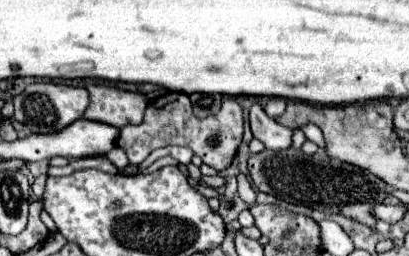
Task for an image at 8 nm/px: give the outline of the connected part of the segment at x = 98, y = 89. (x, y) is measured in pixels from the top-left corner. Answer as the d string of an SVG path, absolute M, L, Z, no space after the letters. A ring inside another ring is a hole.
M92 84L88 86L90 104L84 112L86 120L122 128L126 124L140 124L148 98L140 92L128 92L114 86Z

